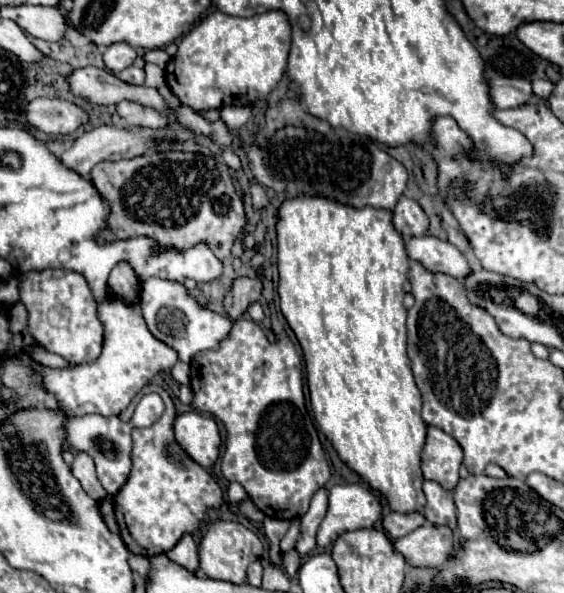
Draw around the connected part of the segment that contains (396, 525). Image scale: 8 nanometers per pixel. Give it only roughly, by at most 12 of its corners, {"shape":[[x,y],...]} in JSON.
{"shape":[[397,513],[383,517],[391,539],[405,537],[425,525],[423,513]]}

